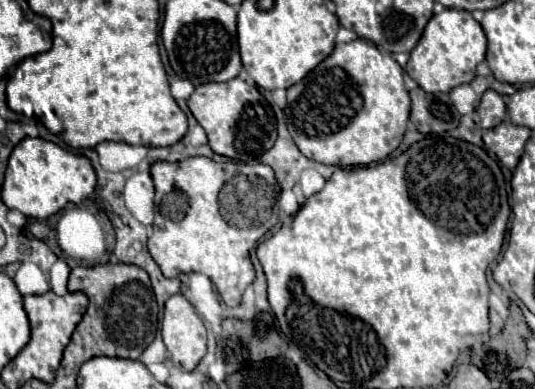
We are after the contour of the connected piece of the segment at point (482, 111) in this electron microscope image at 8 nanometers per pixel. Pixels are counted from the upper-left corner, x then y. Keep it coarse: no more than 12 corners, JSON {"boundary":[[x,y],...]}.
{"boundary":[[485,91],[477,113],[483,129],[497,127],[507,115],[503,97]]}

